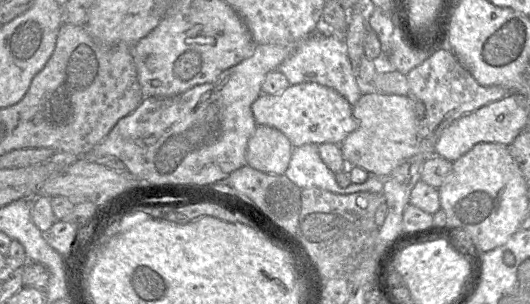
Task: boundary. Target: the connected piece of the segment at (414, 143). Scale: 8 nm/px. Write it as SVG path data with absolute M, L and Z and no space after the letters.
M364 92L353 106L357 128L340 144L348 166L358 166L370 175L388 177L395 168L418 152L421 104L411 95Z

